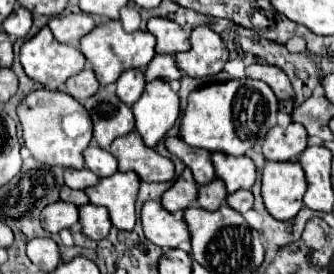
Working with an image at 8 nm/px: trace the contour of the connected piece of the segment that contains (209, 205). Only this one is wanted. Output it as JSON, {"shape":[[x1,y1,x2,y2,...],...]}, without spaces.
{"shape":[[214,179,208,185,202,185,198,191,198,205,202,209,208,211,216,211,220,209,220,205,226,201,226,185,222,183,222,179]]}

